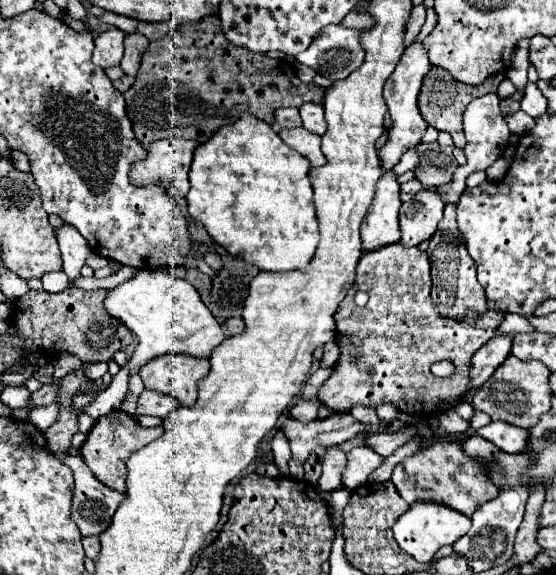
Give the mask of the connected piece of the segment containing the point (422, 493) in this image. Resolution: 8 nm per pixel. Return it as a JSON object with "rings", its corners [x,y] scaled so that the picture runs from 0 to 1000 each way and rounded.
{"rings":[[[782,767],[754,781],[746,791],[725,798],[707,819],[707,840],[732,875],[779,871],[815,882],[840,899],[847,899],[862,878],[890,868],[901,857],[890,840],[879,840],[879,819],[872,819],[872,812],[858,812],[851,798],[836,798],[826,767]]]}

